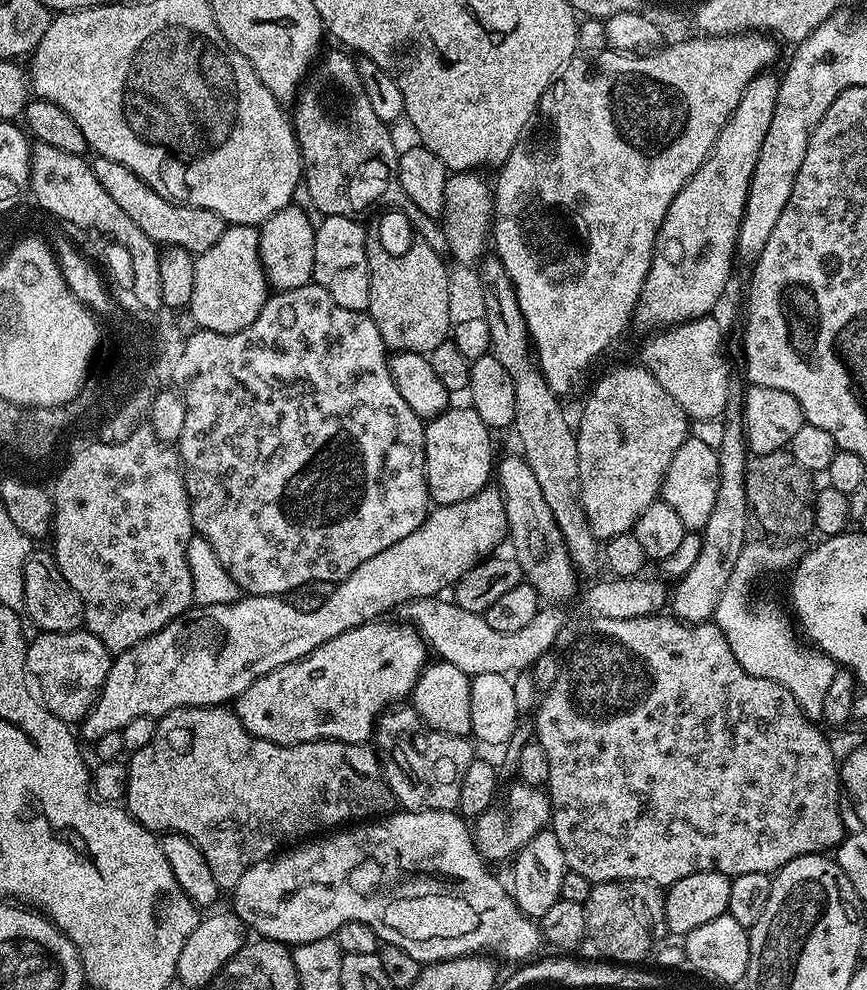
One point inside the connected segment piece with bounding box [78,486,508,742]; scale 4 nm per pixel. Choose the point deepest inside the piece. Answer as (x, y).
(209, 655)

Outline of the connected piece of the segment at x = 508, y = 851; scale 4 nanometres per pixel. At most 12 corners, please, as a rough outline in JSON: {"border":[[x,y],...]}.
{"border":[[512,782],[474,820],[485,861],[511,861],[549,827],[543,787]]}

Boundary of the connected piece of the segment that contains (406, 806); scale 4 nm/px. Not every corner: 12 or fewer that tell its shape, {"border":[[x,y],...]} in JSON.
{"border":[[410,706],[374,729],[404,810],[455,809],[473,741]]}

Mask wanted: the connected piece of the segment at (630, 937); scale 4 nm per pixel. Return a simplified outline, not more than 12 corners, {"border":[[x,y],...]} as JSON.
{"border":[[649,880],[593,884],[587,939],[639,965],[669,935]]}

